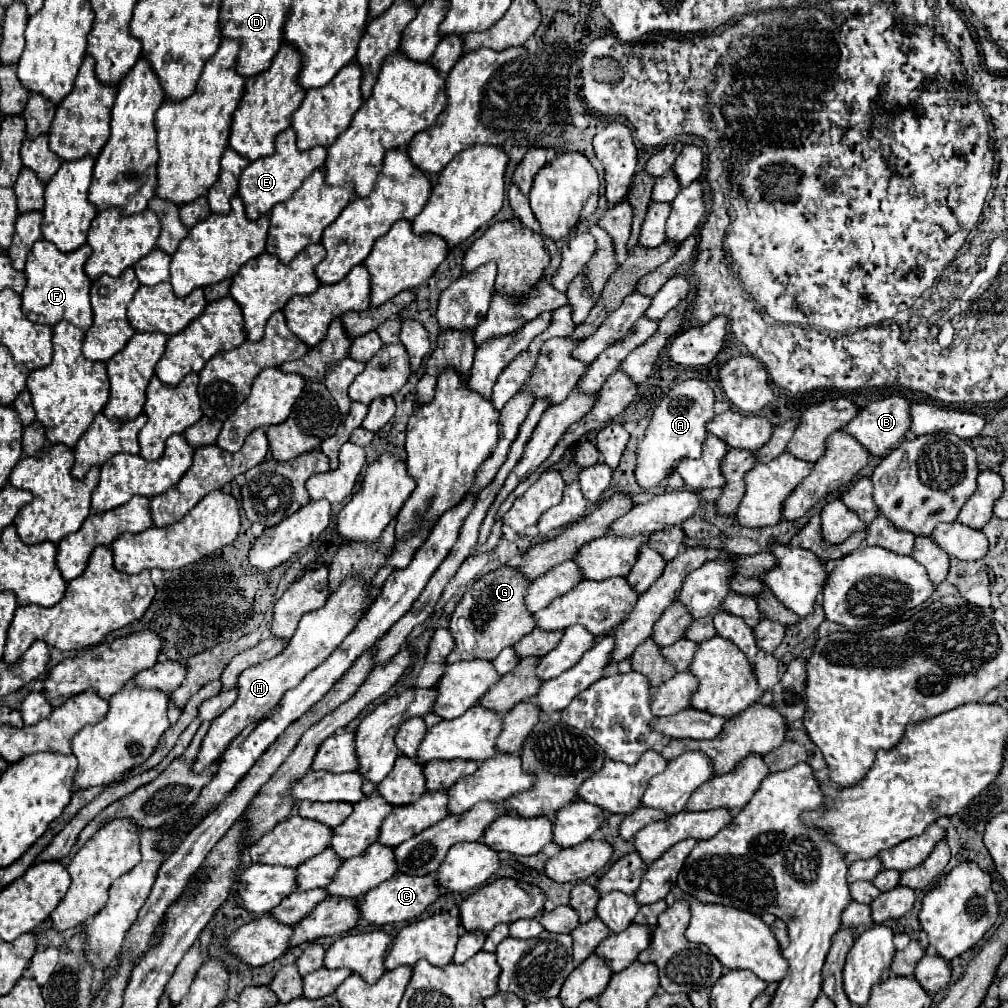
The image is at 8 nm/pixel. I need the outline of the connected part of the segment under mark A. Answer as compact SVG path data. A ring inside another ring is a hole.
M685 380L671 388L671 392L655 408L651 424L645 430L645 438L637 448L635 478L639 486L651 488L667 478L683 458L697 458L703 452L707 440L707 422L713 420L715 394L703 380Z

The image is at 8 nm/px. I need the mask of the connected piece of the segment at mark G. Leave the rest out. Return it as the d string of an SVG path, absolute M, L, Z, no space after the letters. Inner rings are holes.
M511 566L495 568L477 578L451 616L449 630L455 638L455 650L449 654L447 664L475 658L495 660L503 648L517 644L525 634L533 632L533 612L525 608L525 592L529 584L531 580L519 568Z

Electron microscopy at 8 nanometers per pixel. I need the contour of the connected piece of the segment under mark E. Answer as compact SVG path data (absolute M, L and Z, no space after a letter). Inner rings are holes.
M287 128L285 132L281 132L277 136L275 152L271 156L265 156L265 158L251 162L245 168L245 172L241 172L239 196L245 204L245 212L247 212L249 220L255 220L255 218L267 214L275 204L289 200L295 194L295 190L305 182L305 178L309 178L313 174L313 170L317 170L319 166L325 164L327 148L315 146L315 148L303 152L297 148L295 140L297 140L297 136L293 134L291 128Z

